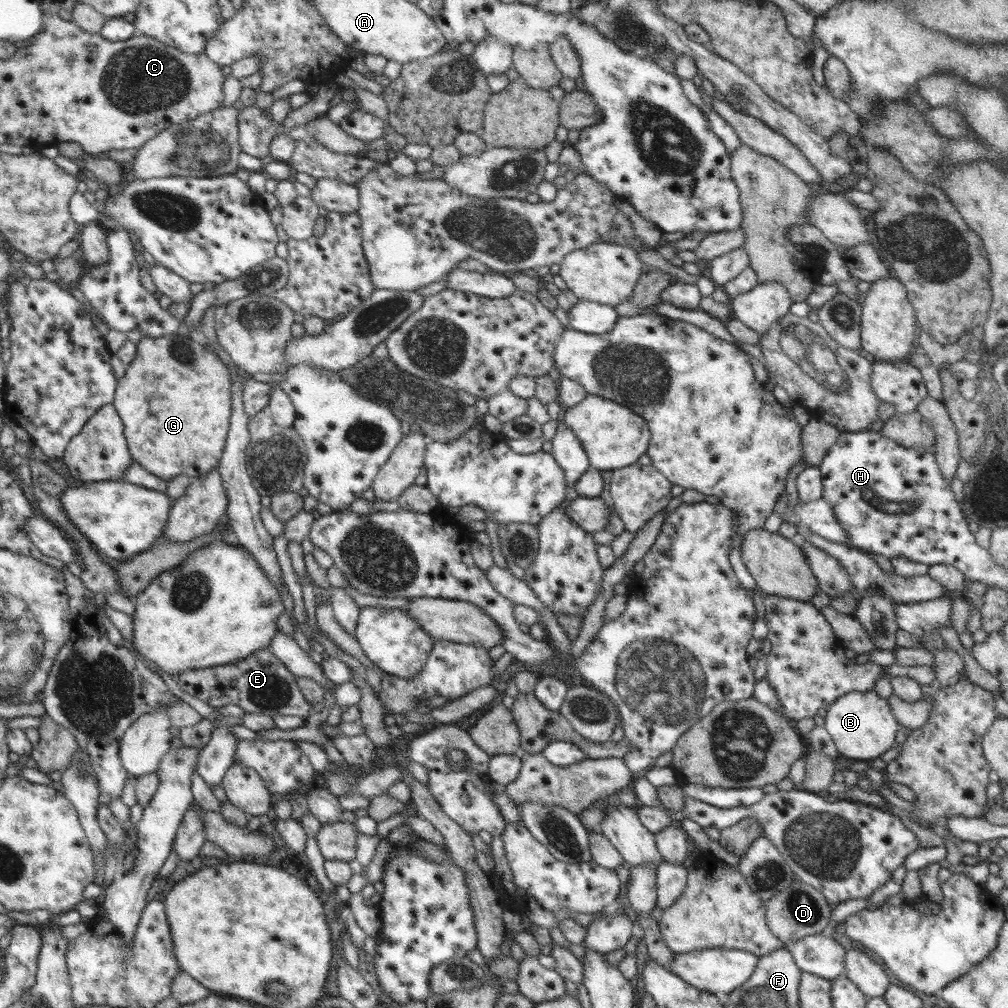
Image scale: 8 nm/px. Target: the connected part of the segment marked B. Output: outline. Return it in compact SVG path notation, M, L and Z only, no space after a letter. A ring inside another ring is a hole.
M852 691L840 698L837 698L828 708L825 717L824 729L832 737L840 757L845 757L849 760L864 760L871 761L876 757L880 757L889 748L894 746L895 738L901 725L895 720L893 712L889 707L888 701L885 698L880 698L877 692L856 692Z

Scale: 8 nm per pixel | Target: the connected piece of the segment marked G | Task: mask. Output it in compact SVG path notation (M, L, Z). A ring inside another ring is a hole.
M187 334L142 337L136 346L136 356L124 376L118 378L112 402L122 419L131 457L142 468L165 481L179 474L189 477L208 474L219 465L232 416L232 382L227 366L216 353Z

